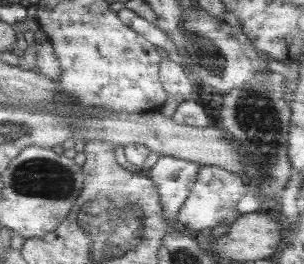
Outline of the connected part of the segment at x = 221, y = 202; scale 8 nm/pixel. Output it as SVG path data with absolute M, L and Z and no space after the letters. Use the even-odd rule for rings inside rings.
M199 167L195 175L195 183L191 185L191 195L187 203L183 203L183 209L177 215L177 225L181 229L187 229L189 235L197 235L205 229L217 229L217 227L229 227L237 217L237 203L245 195L247 187L243 185L243 179L239 175L233 175L229 171L223 171L219 167Z

